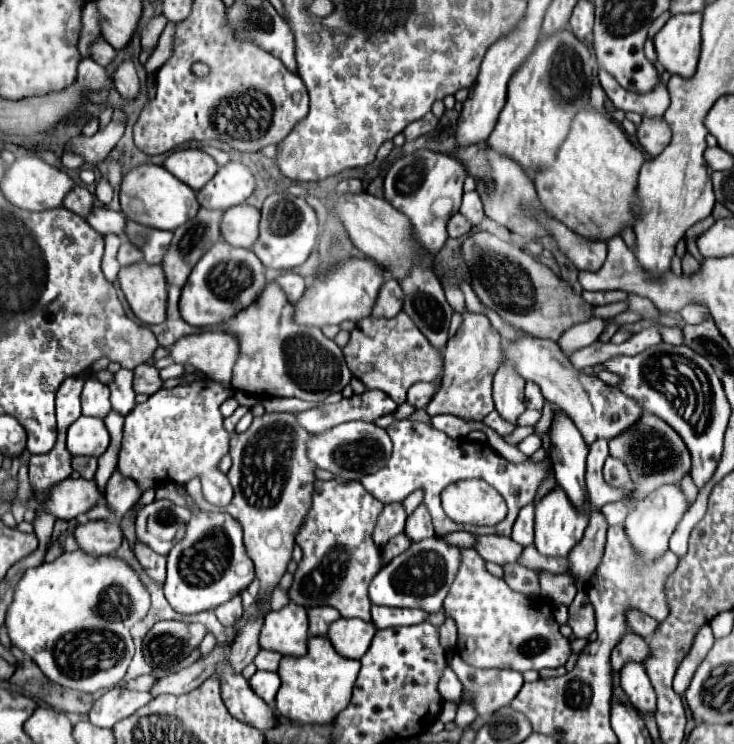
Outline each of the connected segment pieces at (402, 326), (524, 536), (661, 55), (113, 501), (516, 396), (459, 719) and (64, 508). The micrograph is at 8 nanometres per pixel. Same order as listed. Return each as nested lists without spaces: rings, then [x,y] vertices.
[[[399,312],[393,318],[363,318],[357,322],[347,346],[343,348],[349,370],[359,378],[367,388],[383,390],[397,404],[403,404],[407,390],[415,382],[433,382],[439,384],[443,374],[443,356],[431,342],[421,334],[413,320]]]
[[[527,504],[527,506],[519,512],[519,516],[517,516],[515,524],[513,524],[511,538],[513,538],[517,544],[521,544],[523,548],[527,548],[527,546],[533,544],[533,510],[535,510],[533,504]]]
[[[677,14],[653,38],[659,64],[669,74],[691,78],[701,48],[701,14]]]
[[[119,472],[111,476],[105,490],[105,502],[117,522],[133,508],[133,504],[139,498],[141,498],[141,492],[137,490],[137,486],[133,486],[133,482],[129,482],[127,478],[121,478]]]
[[[501,366],[495,374],[493,380],[493,402],[495,410],[501,414],[501,418],[513,426],[517,426],[519,416],[525,412],[525,402],[523,402],[523,390],[525,390],[525,380],[513,370]]]
[[[461,706],[461,708],[457,710],[455,724],[457,724],[459,728],[463,728],[463,726],[469,726],[475,718],[477,718],[477,712],[473,712],[473,708],[471,708],[471,706]]]
[[[65,478],[47,492],[37,492],[35,488],[31,488],[31,496],[27,498],[27,510],[45,510],[59,520],[71,520],[79,514],[85,514],[101,498],[103,496],[93,480]]]

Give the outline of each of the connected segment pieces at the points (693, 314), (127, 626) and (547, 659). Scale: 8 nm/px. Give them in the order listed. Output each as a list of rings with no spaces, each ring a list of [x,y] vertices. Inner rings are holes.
[[[687,304],[679,314],[681,314],[681,318],[683,318],[687,324],[697,324],[697,322],[705,316],[705,310],[701,310],[701,308],[695,306],[695,304]]]
[[[75,550],[75,552],[65,552],[61,554],[57,560],[53,562],[43,562],[41,566],[37,568],[29,568],[21,580],[17,582],[17,588],[15,588],[15,594],[13,594],[13,602],[9,604],[7,608],[7,616],[5,616],[5,626],[7,626],[7,634],[11,638],[11,644],[15,648],[19,648],[27,658],[31,658],[39,668],[41,672],[51,680],[51,682],[57,682],[65,688],[73,688],[73,690],[79,690],[79,692],[97,692],[97,690],[113,690],[113,688],[125,688],[125,690],[149,690],[149,686],[153,686],[153,676],[147,676],[147,678],[135,678],[135,680],[129,680],[125,682],[125,672],[131,664],[131,658],[133,658],[133,640],[131,640],[131,626],[135,622],[139,622],[141,618],[145,618],[149,610],[149,594],[145,590],[145,586],[139,582],[139,576],[123,562],[123,560],[117,560],[115,556],[109,556],[109,558],[93,558],[93,556],[85,556],[81,554],[81,550]]]
[[[461,548],[461,564],[443,610],[457,624],[456,651],[475,668],[511,668],[517,672],[557,668],[571,654],[569,640],[559,632],[551,604],[513,592],[503,578],[485,570],[483,558],[471,548]]]

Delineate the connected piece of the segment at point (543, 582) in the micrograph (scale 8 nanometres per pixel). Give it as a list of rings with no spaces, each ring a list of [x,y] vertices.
[[[541,570],[537,576],[543,598],[551,600],[553,604],[565,604],[565,606],[573,602],[577,588],[573,586],[573,580],[567,578],[567,574],[551,574],[547,570]]]

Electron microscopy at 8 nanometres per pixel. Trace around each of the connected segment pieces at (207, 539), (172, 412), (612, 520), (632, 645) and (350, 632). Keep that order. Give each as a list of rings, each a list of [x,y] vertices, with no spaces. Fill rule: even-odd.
[[[197,510],[187,522],[185,536],[167,554],[165,596],[173,610],[181,614],[197,614],[211,610],[247,590],[253,582],[255,570],[243,546],[241,524],[229,514]]]
[[[193,380],[191,384],[181,384],[171,390],[157,390],[147,402],[137,404],[125,416],[117,470],[135,480],[141,492],[155,488],[161,480],[185,484],[191,478],[199,478],[205,498],[211,500],[213,506],[227,506],[233,498],[233,488],[229,486],[227,476],[219,470],[219,460],[229,454],[231,434],[223,428],[219,406],[231,396],[231,386],[221,386],[213,380]]]
[[[615,502],[615,504],[603,506],[601,512],[603,512],[603,516],[605,516],[605,520],[607,520],[609,526],[619,526],[619,524],[625,522],[629,508],[627,508],[625,502]]]
[[[627,632],[625,638],[619,640],[619,644],[613,648],[613,654],[611,654],[611,666],[613,670],[621,670],[621,666],[625,662],[643,662],[649,654],[649,644],[645,638],[637,636],[635,632]]]
[[[339,618],[329,626],[329,640],[335,650],[345,656],[359,660],[371,646],[377,628],[373,622],[365,622],[359,618]]]

